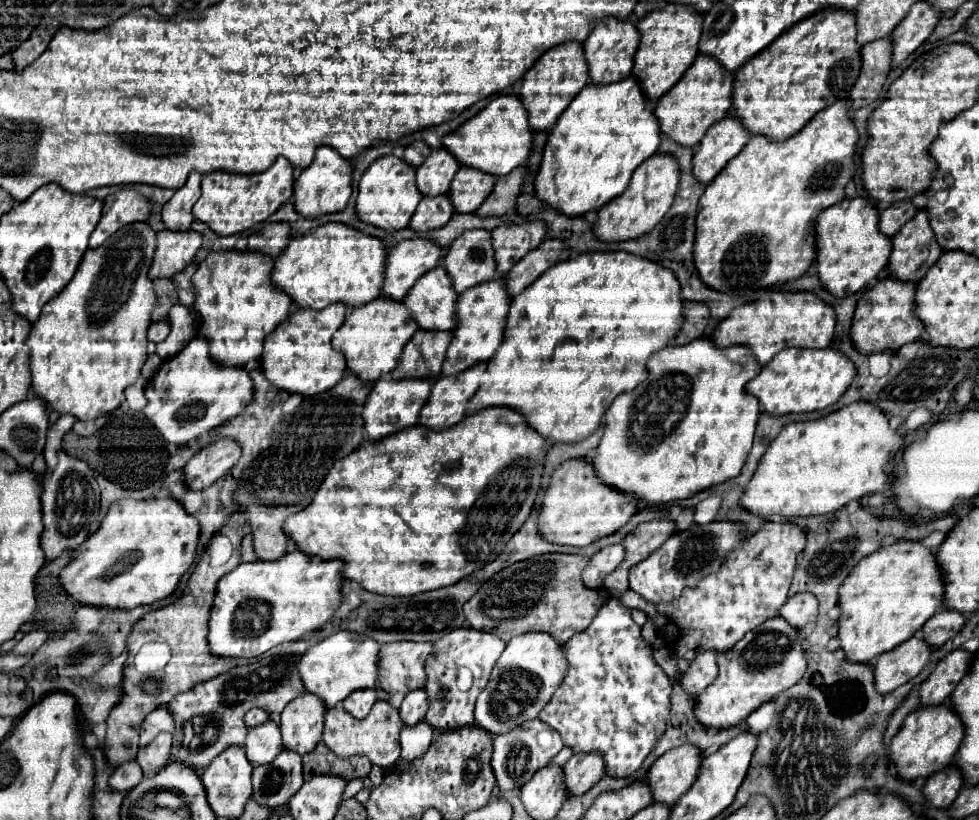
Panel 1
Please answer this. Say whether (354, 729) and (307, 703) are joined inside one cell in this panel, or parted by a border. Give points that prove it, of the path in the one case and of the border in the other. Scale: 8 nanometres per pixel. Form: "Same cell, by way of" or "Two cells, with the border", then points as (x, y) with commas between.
Two cells, with the border (321, 741), (324, 729), (324, 718), (327, 709)

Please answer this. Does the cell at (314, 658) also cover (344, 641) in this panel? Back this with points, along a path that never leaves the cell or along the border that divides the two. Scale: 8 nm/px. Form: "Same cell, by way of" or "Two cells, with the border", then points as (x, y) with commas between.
Same cell, by way of (329, 650)

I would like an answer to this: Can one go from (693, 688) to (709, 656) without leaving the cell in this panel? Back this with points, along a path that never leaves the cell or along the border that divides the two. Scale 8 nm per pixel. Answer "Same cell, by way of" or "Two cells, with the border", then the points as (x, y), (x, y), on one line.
Same cell, by way of (692, 670)

